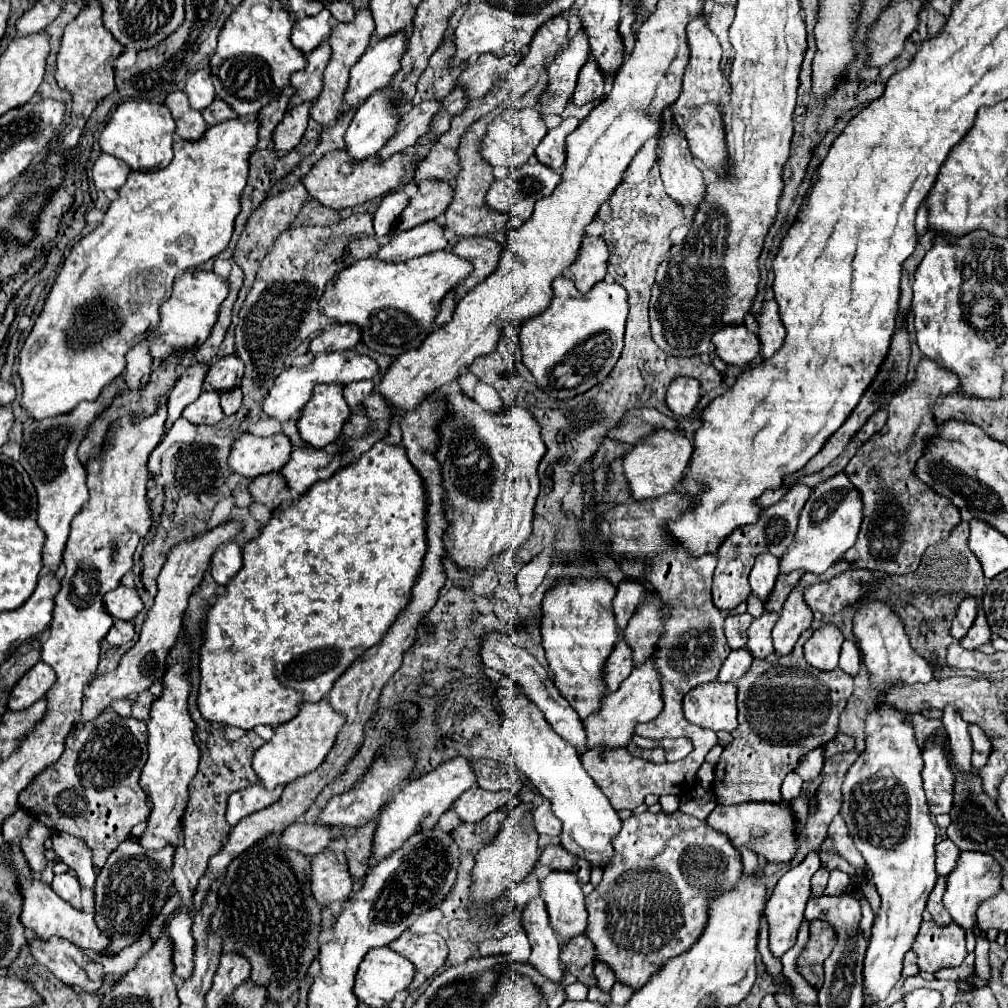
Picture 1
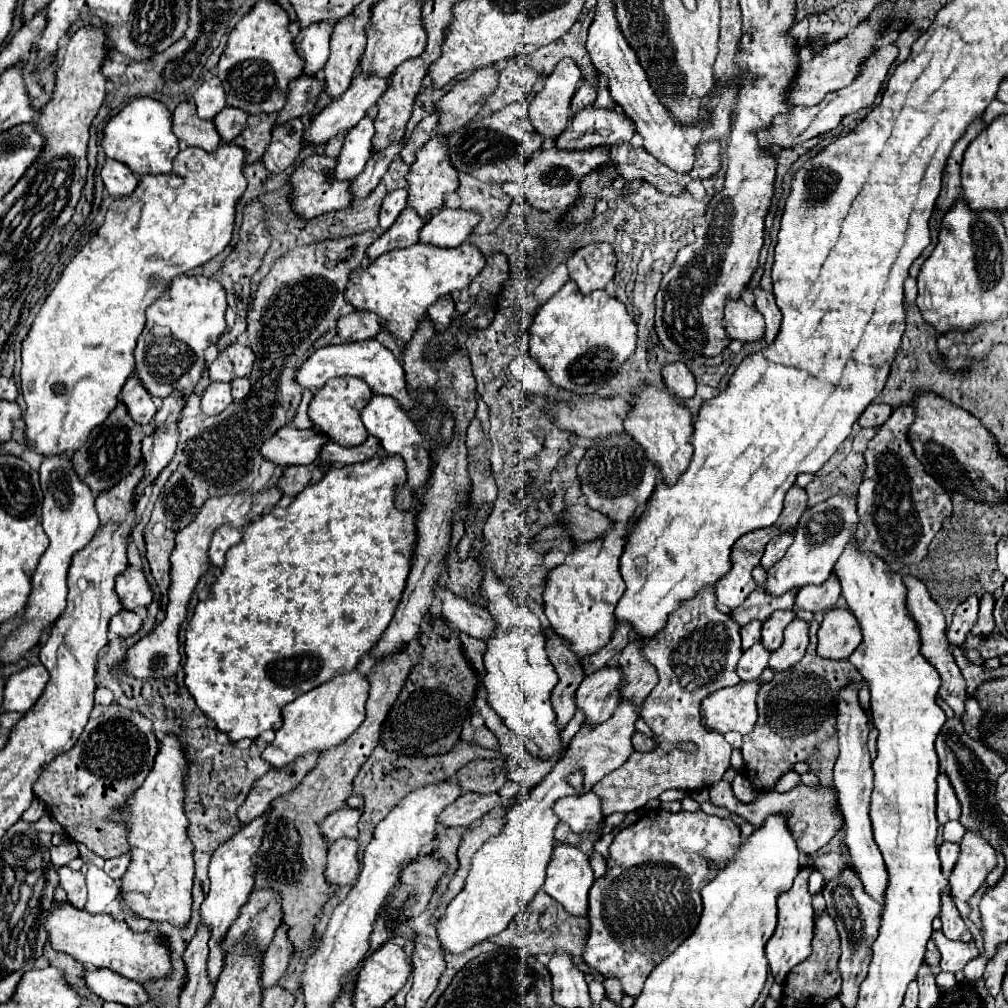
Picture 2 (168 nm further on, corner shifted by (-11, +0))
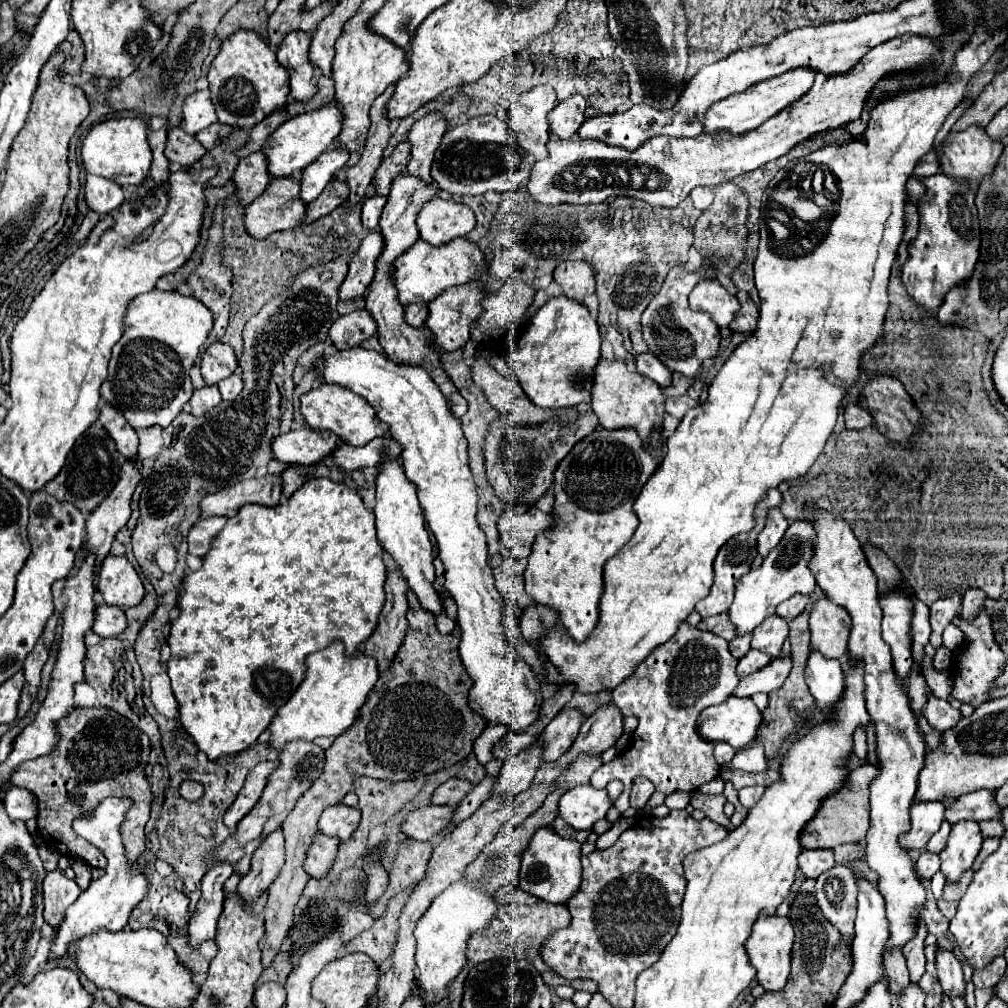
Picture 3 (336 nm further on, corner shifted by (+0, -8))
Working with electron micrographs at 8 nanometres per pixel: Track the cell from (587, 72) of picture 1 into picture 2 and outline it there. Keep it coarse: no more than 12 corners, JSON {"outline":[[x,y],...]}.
{"outline":[[582,82],[574,94],[572,110],[594,104],[596,90],[590,82]]}

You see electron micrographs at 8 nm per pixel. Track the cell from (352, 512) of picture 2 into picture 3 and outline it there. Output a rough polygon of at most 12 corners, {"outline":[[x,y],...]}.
{"outline":[[353,484],[247,504],[167,674],[209,760],[257,742],[387,570]]}

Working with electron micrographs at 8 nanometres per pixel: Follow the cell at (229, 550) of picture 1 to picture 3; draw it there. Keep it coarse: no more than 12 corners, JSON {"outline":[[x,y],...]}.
{"outline":[[203,518],[189,530],[189,552],[203,558],[227,518]]}

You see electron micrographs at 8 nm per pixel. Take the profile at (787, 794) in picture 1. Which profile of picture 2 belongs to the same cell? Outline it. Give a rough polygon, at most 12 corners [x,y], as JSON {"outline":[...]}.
{"outline":[[786,772],[774,786],[776,792],[788,792],[800,784],[800,774]]}

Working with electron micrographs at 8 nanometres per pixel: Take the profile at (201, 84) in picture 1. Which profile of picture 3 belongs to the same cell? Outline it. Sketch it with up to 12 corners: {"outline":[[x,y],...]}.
{"outline":[[209,90],[185,98],[181,128],[195,136],[217,122]]}

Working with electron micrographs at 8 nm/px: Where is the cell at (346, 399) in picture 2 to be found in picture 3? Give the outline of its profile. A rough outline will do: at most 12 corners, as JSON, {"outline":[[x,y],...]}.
{"outline":[[331,384],[301,396],[313,430],[349,446],[383,436],[359,394]]}

